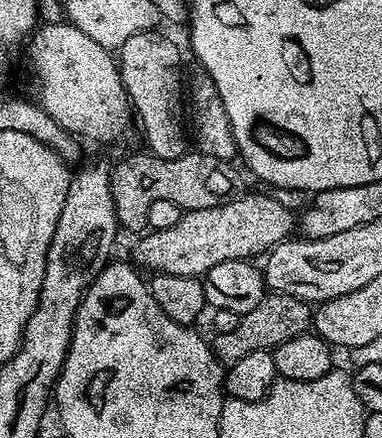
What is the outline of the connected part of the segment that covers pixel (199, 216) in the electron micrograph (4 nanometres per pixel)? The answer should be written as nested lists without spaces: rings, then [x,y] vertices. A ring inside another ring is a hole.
[[[257,192],[250,196],[238,194],[226,204],[211,206],[211,210],[185,212],[179,222],[167,226],[167,230],[153,230],[142,235],[132,259],[142,269],[150,268],[153,274],[166,272],[203,278],[207,270],[219,266],[219,262],[253,260],[257,255],[268,253],[276,244],[290,239],[294,235],[293,228],[295,232],[295,216],[275,197],[260,196]]]

